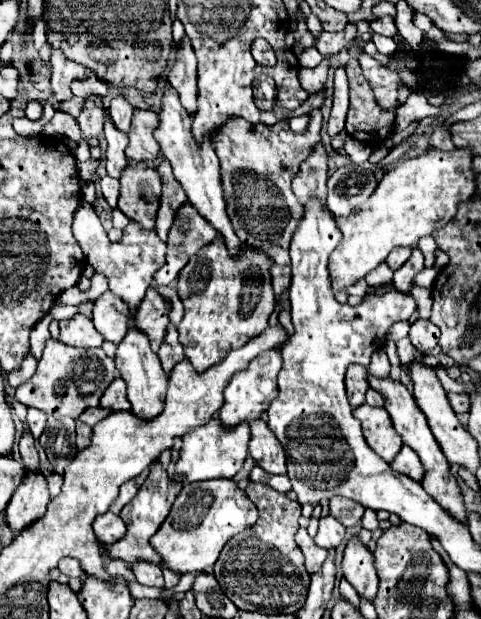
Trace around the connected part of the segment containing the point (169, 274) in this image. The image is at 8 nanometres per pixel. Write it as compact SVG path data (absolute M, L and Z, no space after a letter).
M185 204L177 210L173 226L169 228L167 238L167 262L155 272L154 280L158 286L171 284L179 270L187 264L187 260L203 246L209 244L217 236L215 228L193 208L193 204Z

